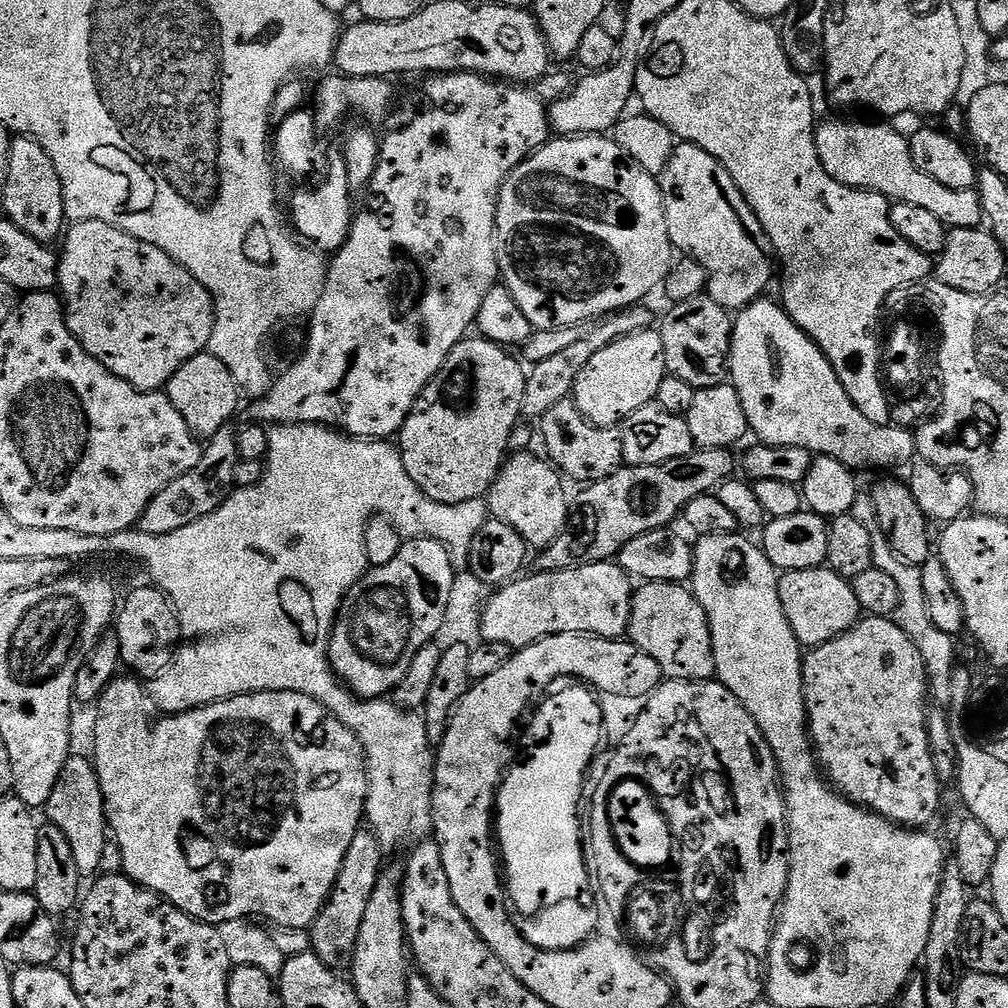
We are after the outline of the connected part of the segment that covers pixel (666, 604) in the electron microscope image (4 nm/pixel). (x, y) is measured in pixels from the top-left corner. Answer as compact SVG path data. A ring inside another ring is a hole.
M644 582L633 591L627 639L638 650L658 662L661 673L670 680L710 680L716 675L714 646L708 616L691 587L683 583Z

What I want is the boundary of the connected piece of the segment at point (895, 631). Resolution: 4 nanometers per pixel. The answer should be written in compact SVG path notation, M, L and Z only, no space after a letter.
M865 615L860 623L854 625L849 632L842 633L825 644L811 649L804 658L804 701L808 710L808 735L812 738L812 746L817 757L837 792L848 797L853 804L859 804L876 812L879 816L894 821L903 827L913 830L923 829L936 816L940 808L940 787L942 781L934 766L932 747L928 741L928 713L930 711L930 689L927 667L924 665L918 646L900 629L892 618L887 616Z

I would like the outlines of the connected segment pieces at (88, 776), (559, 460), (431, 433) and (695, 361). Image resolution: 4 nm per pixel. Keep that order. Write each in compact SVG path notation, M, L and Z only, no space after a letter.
M69 755L66 766L62 766L62 774L58 774L54 794L50 794L50 802L46 805L46 820L66 834L66 842L70 842L70 850L74 854L74 863L81 877L88 878L92 875L95 877L101 871L104 851L110 847L110 829L95 763L87 755L76 755Z
M569 398L550 406L550 410L546 410L546 414L538 421L538 436L540 440L544 439L544 448L548 451L546 456L552 467L561 477L569 481L577 480L580 486L610 478L610 474L625 467L621 429L592 424L584 417L582 410L578 410L575 399Z
M465 338L452 347L452 353L446 358L442 370L438 370L438 374L428 383L426 390L416 400L411 414L408 415L406 422L401 426L398 433L398 447L400 449L402 462L406 466L406 474L410 474L410 478L414 478L414 482L417 486L430 498L434 498L434 502L442 502L443 504L470 502L471 500L479 500L487 497L493 482L496 480L497 474L499 474L501 468L504 467L506 453L509 451L507 443L510 439L511 432L521 423L524 410L524 391L526 390L525 365L519 360L520 365L519 362L512 357L515 355L513 355L507 347L498 345L493 342L493 340L483 338L472 339L473 338Z
M706 294L669 307L664 325L658 328L664 347L664 366L669 376L682 378L695 388L725 383L730 376L733 317Z

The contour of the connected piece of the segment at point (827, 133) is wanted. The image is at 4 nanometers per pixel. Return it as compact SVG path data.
M828 120L816 130L818 158L830 174L842 186L861 188L864 192L877 192L897 204L922 206L930 210L944 223L944 227L979 228L984 220L984 211L980 201L980 193L976 188L970 190L950 190L950 186L942 186L942 182L934 182L930 174L922 174L918 166L914 166L914 158L910 154L908 136L898 129L891 128L891 123L867 124L864 120Z

